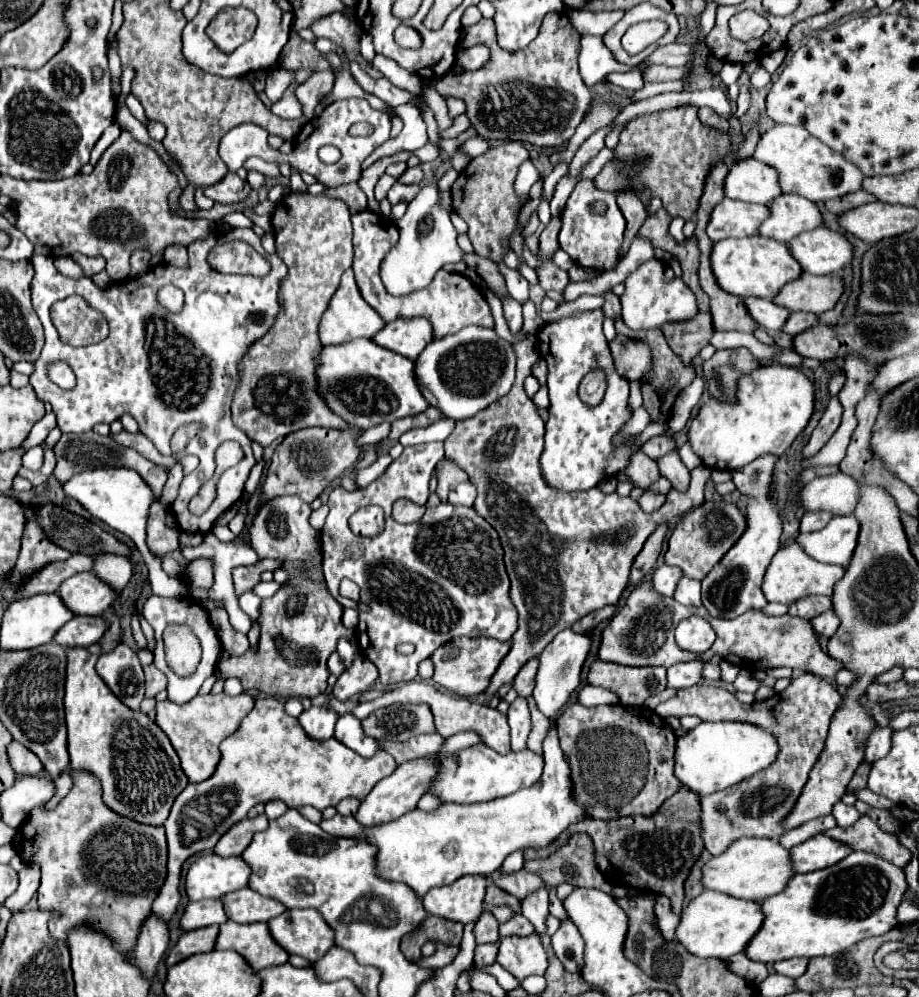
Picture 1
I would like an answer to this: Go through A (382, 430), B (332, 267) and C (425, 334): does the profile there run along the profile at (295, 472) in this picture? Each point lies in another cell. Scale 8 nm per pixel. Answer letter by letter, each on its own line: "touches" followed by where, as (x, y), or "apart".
A: touches (355, 441)
B: touches (318, 427)
C: apart

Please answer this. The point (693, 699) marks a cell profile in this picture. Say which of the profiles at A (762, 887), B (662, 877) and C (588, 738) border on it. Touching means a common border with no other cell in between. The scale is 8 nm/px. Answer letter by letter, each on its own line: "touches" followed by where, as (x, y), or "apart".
A: touches (743, 837)
B: touches (700, 822)
C: touches (658, 714)

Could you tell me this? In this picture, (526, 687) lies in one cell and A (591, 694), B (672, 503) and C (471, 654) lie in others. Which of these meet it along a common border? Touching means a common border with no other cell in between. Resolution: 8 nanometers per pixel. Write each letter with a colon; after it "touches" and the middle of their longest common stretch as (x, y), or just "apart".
A: apart
B: touches (522, 666)
C: apart

